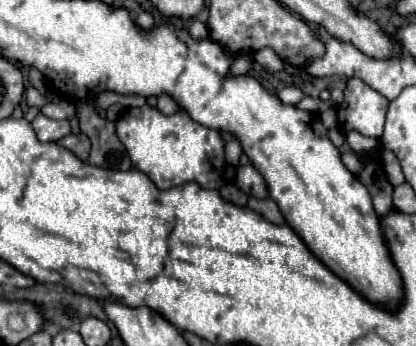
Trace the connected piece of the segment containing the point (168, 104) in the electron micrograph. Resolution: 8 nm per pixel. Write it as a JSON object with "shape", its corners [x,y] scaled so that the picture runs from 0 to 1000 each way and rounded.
{"shape":[[[387,275],[382,298],[377,298],[377,315],[387,327],[397,327],[397,332],[416,332],[430,315],[430,303],[425,303],[425,292],[411,275]]]}

